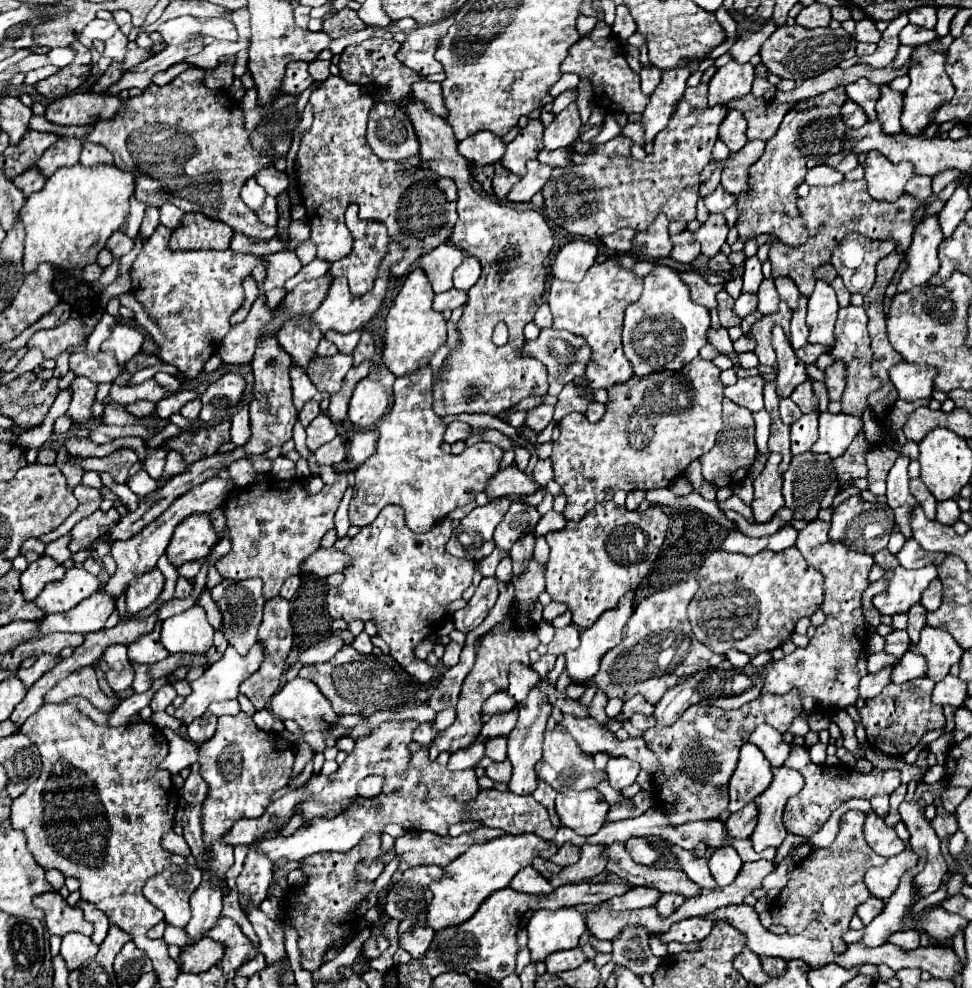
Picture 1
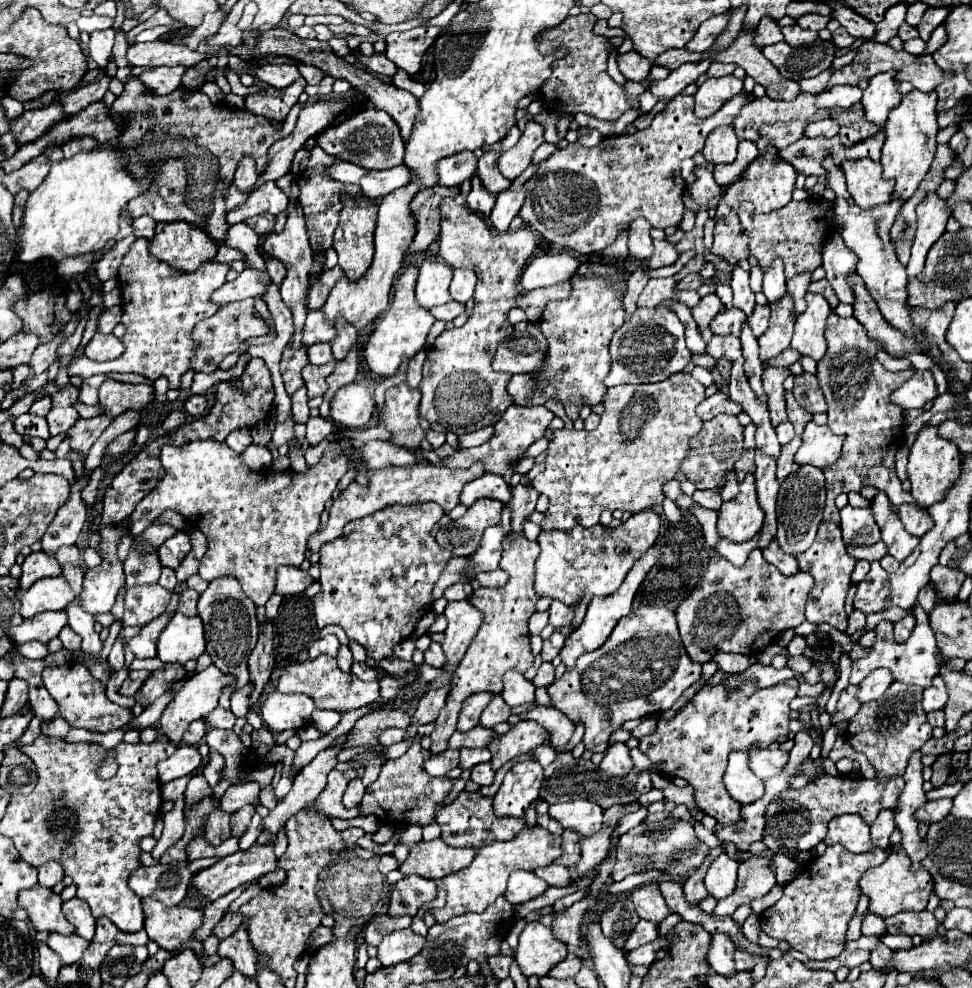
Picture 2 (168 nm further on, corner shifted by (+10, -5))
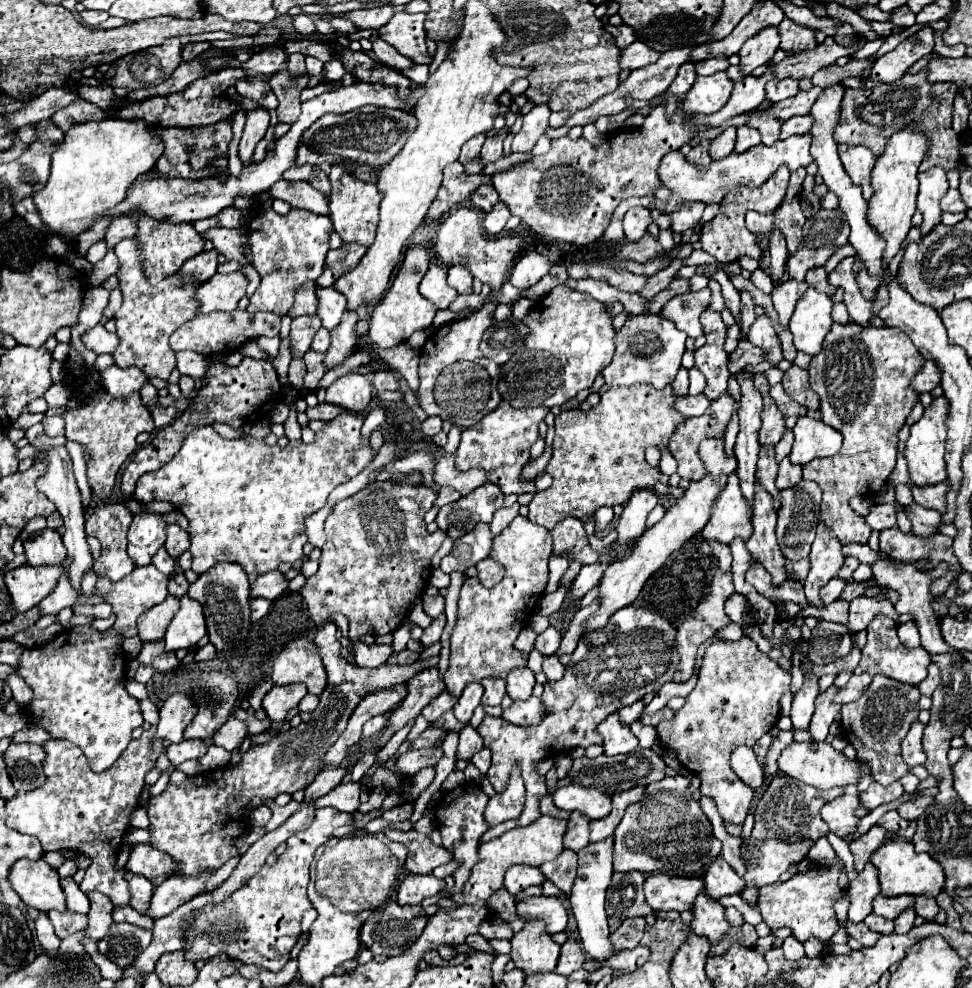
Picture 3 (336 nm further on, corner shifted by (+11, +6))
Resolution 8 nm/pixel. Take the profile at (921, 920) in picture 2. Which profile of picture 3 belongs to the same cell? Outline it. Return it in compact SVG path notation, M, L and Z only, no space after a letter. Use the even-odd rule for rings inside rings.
M876 894L872 906L874 906L874 912L876 912L878 916L888 918L888 920L894 920L894 918L896 918L900 912L904 912L904 908L908 908L912 902L914 902L912 896L892 896L892 898L888 898L888 896Z

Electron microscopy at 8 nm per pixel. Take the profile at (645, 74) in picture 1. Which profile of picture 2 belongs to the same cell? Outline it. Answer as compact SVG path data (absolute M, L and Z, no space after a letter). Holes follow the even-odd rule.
M629 51L625 55L619 55L617 63L619 63L619 71L623 73L623 77L631 79L631 81L637 81L637 83L647 83L649 69L653 67L637 51Z

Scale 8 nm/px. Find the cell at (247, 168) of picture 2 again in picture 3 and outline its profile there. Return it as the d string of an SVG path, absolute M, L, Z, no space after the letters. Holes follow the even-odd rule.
M256 108L256 110L246 112L246 126L244 126L244 134L242 134L242 140L240 140L240 152L238 152L242 164L250 162L254 148L264 138L268 126L270 126L268 110Z

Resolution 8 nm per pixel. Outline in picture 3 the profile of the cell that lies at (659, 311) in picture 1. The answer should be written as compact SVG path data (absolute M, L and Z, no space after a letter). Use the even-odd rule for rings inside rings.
M638 314L622 326L614 338L616 352L612 364L608 364L602 374L608 386L630 386L630 384L652 384L656 390L670 386L680 370L686 336L670 320L660 318L660 314Z

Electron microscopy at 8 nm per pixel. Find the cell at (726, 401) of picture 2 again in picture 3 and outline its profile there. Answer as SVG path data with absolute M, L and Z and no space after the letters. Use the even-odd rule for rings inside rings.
M698 394L698 396L684 396L684 398L676 398L676 410L682 414L682 416L700 416L708 410L710 406L710 400L704 396L704 394Z

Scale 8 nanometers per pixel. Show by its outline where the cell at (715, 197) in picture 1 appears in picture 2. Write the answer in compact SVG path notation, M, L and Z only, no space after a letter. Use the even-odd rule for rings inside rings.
M713 163L697 165L695 175L697 175L697 181L689 185L689 195L693 201L697 201L699 205L707 205L709 199L721 195L723 189L713 179Z

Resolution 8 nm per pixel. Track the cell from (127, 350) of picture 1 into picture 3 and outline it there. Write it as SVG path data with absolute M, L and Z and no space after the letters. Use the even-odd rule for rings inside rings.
M102 324L94 326L92 330L86 330L80 338L82 338L82 344L96 354L112 354L118 346L118 336L108 332Z

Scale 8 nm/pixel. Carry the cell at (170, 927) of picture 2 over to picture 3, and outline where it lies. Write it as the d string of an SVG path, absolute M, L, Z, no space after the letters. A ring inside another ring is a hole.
M126 872L126 876L128 876L128 888L130 888L130 906L136 912L146 912L152 896L152 882L132 872Z

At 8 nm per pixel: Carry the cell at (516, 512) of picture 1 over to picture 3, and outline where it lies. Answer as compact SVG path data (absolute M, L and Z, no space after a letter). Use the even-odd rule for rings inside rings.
M476 524L476 528L454 540L450 554L440 562L440 570L452 574L456 570L466 572L470 566L476 566L492 550L492 534L488 524Z

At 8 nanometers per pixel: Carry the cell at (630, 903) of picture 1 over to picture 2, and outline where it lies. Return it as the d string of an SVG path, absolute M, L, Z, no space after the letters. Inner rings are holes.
M647 883L637 887L635 891L629 893L629 901L633 903L641 919L651 919L655 923L661 923L671 913L669 907L665 905L663 895L659 893L657 883Z

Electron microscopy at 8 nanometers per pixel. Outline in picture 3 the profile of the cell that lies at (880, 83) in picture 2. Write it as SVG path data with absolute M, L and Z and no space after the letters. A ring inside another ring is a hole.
M924 26L914 36L906 38L892 52L880 56L872 66L872 80L892 84L906 74L906 70L918 62L922 56L934 50L934 30Z

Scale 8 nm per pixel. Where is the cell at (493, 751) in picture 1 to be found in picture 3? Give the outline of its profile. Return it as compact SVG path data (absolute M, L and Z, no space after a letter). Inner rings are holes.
M466 724L460 730L460 744L458 744L458 754L456 756L458 758L464 758L464 760L470 760L482 748L484 748L484 744L480 740L480 734L470 724Z

